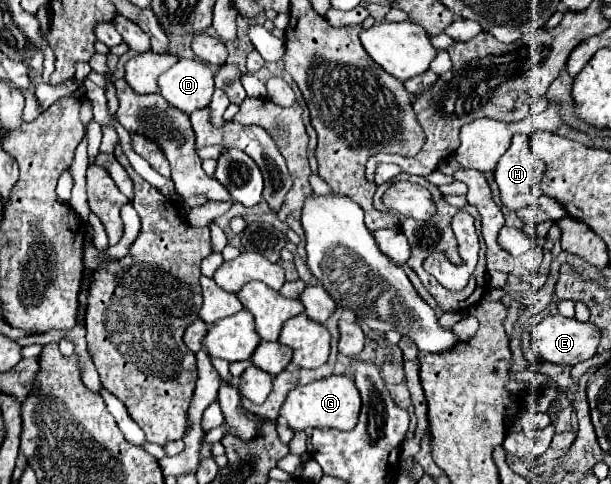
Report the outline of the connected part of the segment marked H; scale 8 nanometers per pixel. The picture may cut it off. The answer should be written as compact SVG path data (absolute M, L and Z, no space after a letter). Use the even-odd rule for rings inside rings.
M515 134L509 150L499 158L495 166L495 182L501 192L501 202L509 210L519 210L541 196L539 180L545 172L545 164L529 152L525 134Z

